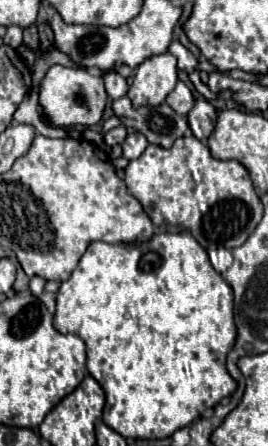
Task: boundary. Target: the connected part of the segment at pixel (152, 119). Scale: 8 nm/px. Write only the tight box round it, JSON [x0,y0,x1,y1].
[112,96,190,148]

